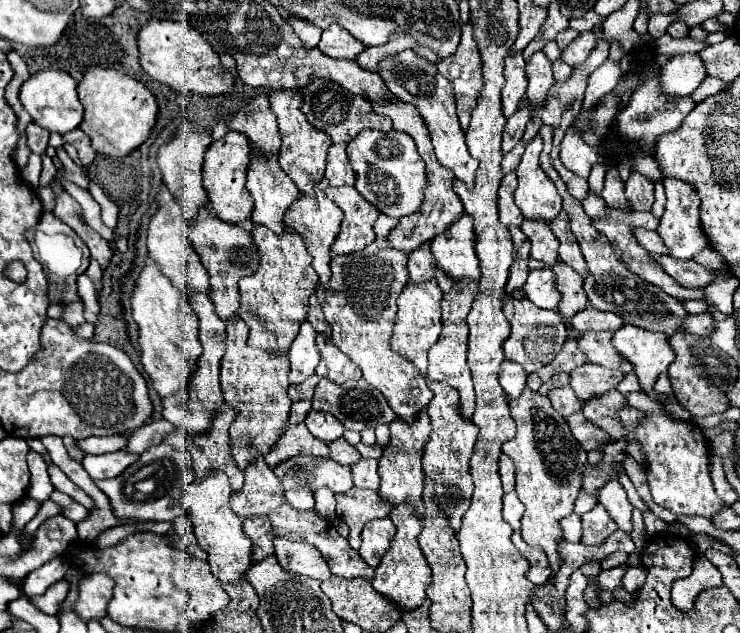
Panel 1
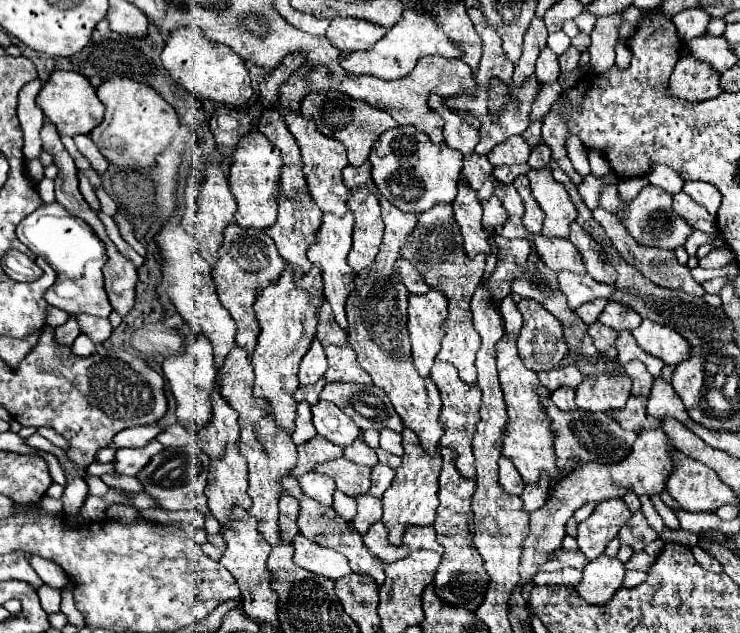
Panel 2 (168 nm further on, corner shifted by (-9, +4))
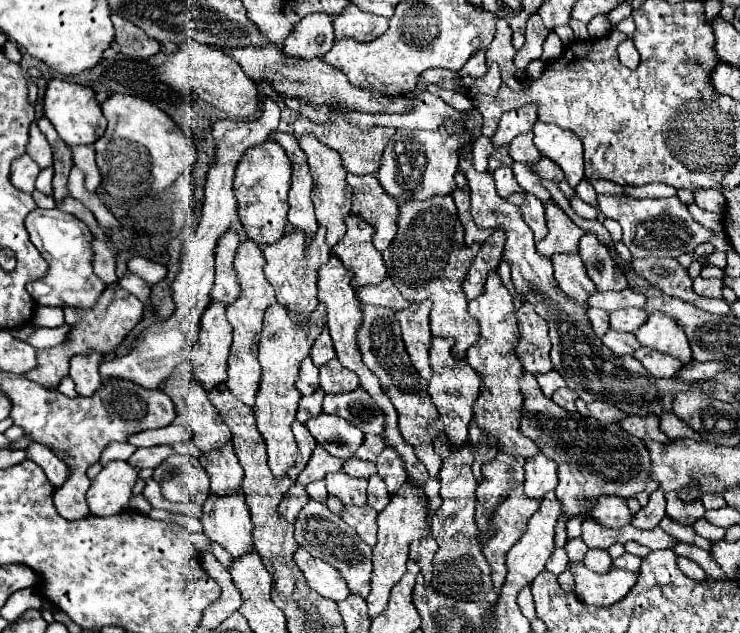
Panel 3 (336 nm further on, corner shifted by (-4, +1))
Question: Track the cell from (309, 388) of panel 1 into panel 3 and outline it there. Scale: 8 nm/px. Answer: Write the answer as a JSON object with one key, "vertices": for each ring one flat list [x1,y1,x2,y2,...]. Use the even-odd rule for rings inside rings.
{"vertices":[[318,388,314,394,302,396,302,398,300,398,300,404,298,404,296,418,304,424,308,418,320,414,320,412,322,412,322,398,324,398,324,390,322,390,322,388]]}

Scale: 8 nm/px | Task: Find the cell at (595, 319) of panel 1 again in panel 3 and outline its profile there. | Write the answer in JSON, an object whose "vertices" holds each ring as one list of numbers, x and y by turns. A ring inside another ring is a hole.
{"vertices":[[638,308,616,310,614,314,610,314,610,330,616,330,616,332,634,332,646,320,648,320,648,316,644,314,644,310,638,310]]}

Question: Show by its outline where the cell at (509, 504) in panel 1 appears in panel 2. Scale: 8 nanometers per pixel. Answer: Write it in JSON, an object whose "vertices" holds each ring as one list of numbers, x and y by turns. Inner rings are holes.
{"vertices":[[539,481,539,483,535,483,535,485,527,485,527,487,525,487,521,499,523,499,523,509,525,509,527,513,533,513,533,511,537,511,539,507,543,507,543,503,545,503,545,499,547,499,547,491,549,491,547,487,549,487,547,481]]}

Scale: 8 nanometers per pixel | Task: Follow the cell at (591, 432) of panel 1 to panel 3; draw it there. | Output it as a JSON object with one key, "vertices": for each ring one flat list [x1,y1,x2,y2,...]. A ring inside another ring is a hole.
{"vertices":[[524,372,522,378,522,434,538,444,542,454,552,458,558,464,558,486,556,496,562,502,562,518,556,526,556,546,564,546,566,536,566,520,577,515,587,515,594,508,596,498,602,494,630,498,642,490,654,490,658,484,648,478,648,450,646,444,626,434,618,424,604,424,594,418,586,418,578,412,566,412,558,404,554,404,548,396,538,390,538,382,532,374]]}

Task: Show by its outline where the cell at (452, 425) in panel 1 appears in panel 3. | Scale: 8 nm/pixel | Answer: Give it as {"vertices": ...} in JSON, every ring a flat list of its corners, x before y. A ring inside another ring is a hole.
{"vertices":[[434,338,432,340,430,366,432,366,434,374,428,384,428,392,440,412,440,422,444,426,444,434,448,436,448,440,452,444,452,450,458,450,462,444,468,442,468,424,474,416,472,406,480,394,480,380,474,374,472,366,452,358,452,354,450,354,452,346,454,346,454,342,450,342,450,338]]}

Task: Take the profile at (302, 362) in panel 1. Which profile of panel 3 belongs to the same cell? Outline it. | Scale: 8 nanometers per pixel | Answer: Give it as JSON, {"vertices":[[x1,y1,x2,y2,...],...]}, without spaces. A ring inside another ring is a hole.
{"vertices":[[310,356,306,360,302,360,300,376,296,380,296,388,302,394,312,394,318,388,318,366,312,362]]}

